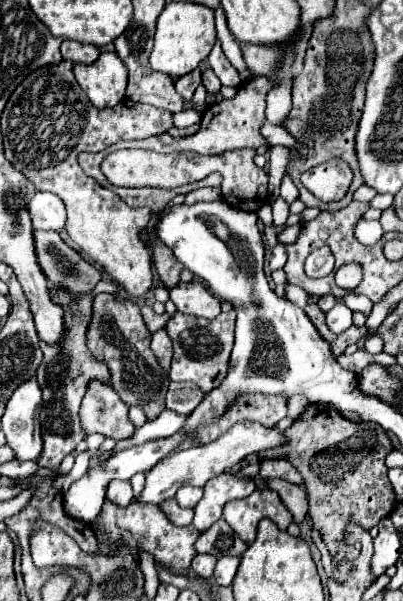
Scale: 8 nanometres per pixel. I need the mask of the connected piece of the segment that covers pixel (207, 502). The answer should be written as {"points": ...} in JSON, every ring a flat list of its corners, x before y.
{"points":[[232,472,216,476,212,482,204,486,204,498,194,508,194,528,200,532,208,530,222,516,222,508,226,502,246,498,254,490,256,482,252,478,238,478]]}

